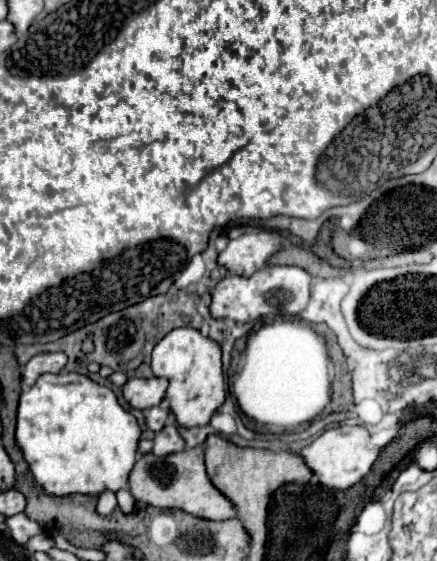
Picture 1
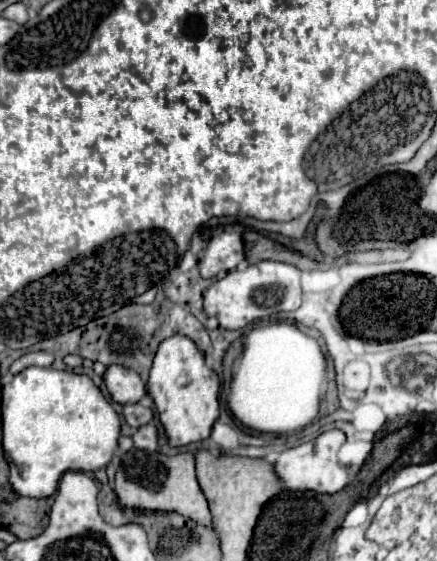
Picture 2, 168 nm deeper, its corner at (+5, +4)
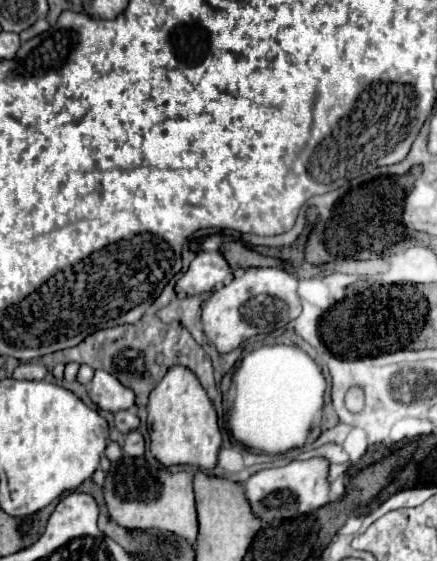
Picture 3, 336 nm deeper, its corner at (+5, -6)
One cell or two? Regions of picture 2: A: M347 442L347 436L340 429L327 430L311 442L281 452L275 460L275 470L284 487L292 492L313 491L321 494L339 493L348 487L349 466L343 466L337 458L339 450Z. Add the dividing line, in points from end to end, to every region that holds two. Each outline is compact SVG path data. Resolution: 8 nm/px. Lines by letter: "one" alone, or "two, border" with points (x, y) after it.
A: one

